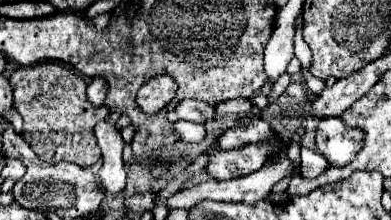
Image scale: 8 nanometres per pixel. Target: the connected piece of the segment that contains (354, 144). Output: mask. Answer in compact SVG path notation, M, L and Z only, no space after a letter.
M322 119L318 125L318 149L334 167L344 167L354 161L354 155L364 147L364 131L348 127L342 119Z

